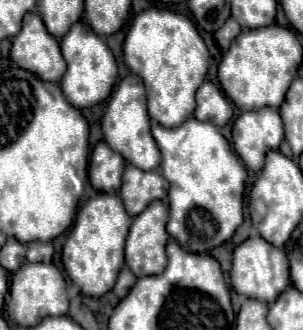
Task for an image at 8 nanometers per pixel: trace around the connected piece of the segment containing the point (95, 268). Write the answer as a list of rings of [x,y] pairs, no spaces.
[[[100,192],[77,212],[77,220],[63,244],[62,263],[66,275],[85,296],[99,298],[115,286],[117,274],[125,262],[123,248],[129,224],[131,216],[125,212],[118,194]]]

